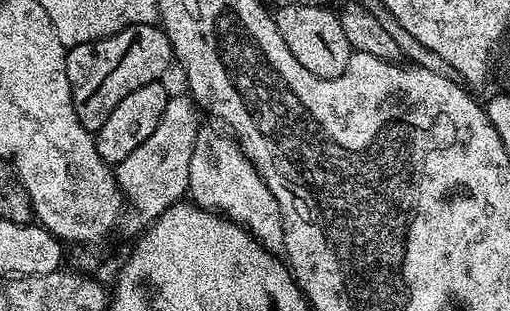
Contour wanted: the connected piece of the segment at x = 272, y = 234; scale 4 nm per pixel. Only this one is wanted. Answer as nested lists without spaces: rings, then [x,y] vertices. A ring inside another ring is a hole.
[[[205,127],[198,128],[189,172],[188,196],[192,204],[208,209],[211,213],[220,213],[222,217],[228,217],[235,224],[242,225],[267,252],[284,254],[283,215],[279,215],[279,203],[275,203],[275,195],[271,195],[240,145],[228,132],[220,132]]]

